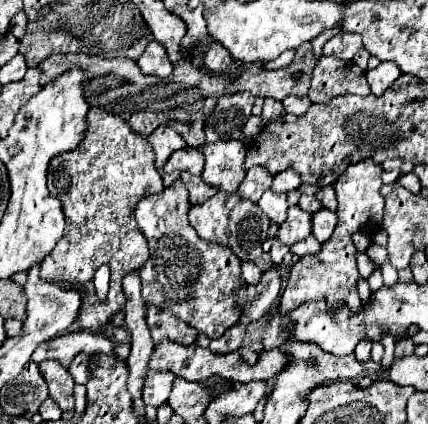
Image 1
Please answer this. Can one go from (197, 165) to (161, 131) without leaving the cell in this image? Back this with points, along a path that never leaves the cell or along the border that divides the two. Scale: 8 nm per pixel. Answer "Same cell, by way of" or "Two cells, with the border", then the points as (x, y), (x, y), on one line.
Two cells, with the border (163, 171), (163, 167), (166, 165), (168, 158), (174, 152), (177, 152), (178, 150), (189, 149), (191, 147)

